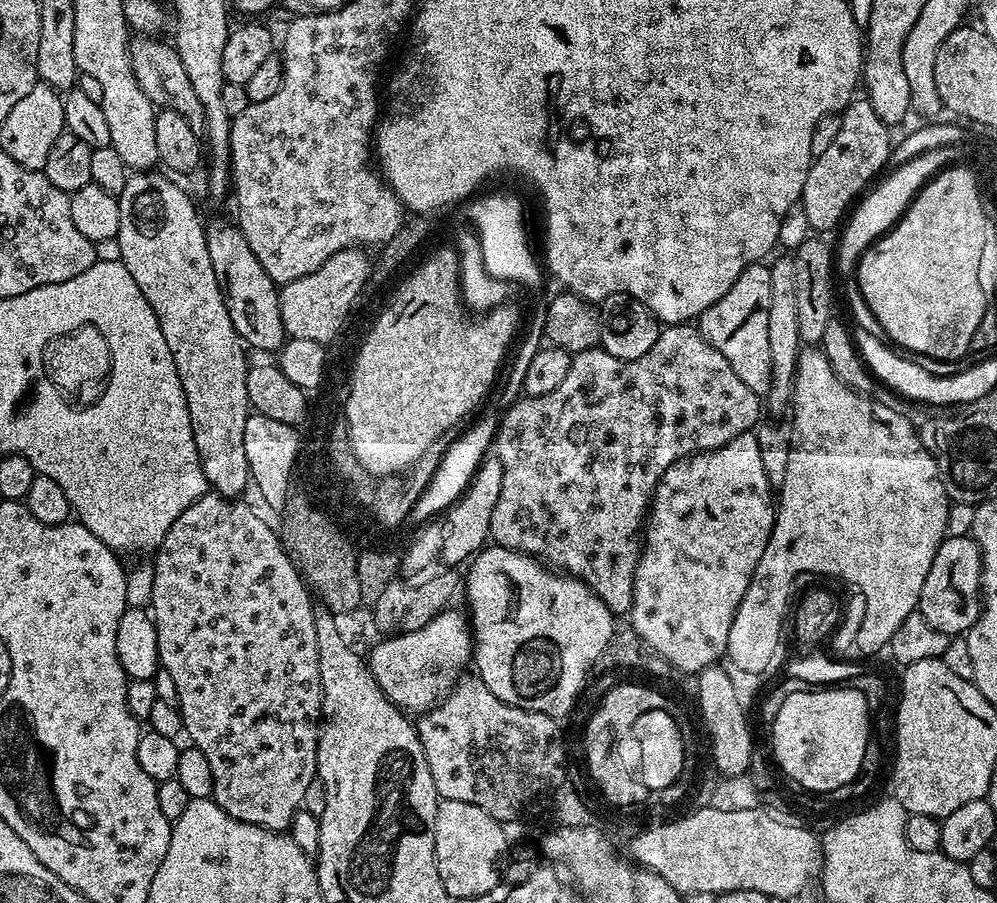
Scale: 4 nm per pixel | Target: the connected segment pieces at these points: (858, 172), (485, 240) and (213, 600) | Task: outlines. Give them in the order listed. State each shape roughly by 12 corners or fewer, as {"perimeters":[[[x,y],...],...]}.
{"perimeters":[[[868,99],[839,113],[799,207],[816,234],[841,227],[894,151]],[[506,190],[459,205],[489,274],[528,288],[544,270],[521,200]],[[243,499],[154,553],[150,615],[230,818],[317,779],[313,597]]]}

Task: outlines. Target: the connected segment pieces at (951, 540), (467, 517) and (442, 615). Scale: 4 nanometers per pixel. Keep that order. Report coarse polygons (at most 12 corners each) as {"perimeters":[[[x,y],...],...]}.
{"perimeters":[[[945,538],[918,605],[949,638],[980,617],[980,547]],[[485,459],[462,497],[402,552],[413,581],[489,543],[502,466]],[[463,611],[371,645],[397,708],[427,712],[474,656]]]}

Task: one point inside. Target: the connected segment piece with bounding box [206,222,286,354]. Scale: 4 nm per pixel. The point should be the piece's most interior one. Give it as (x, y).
(252, 299)

